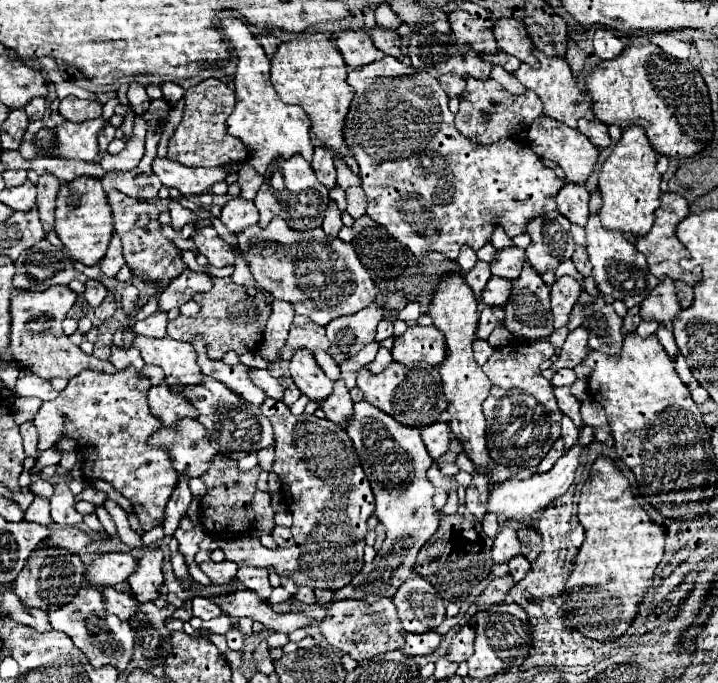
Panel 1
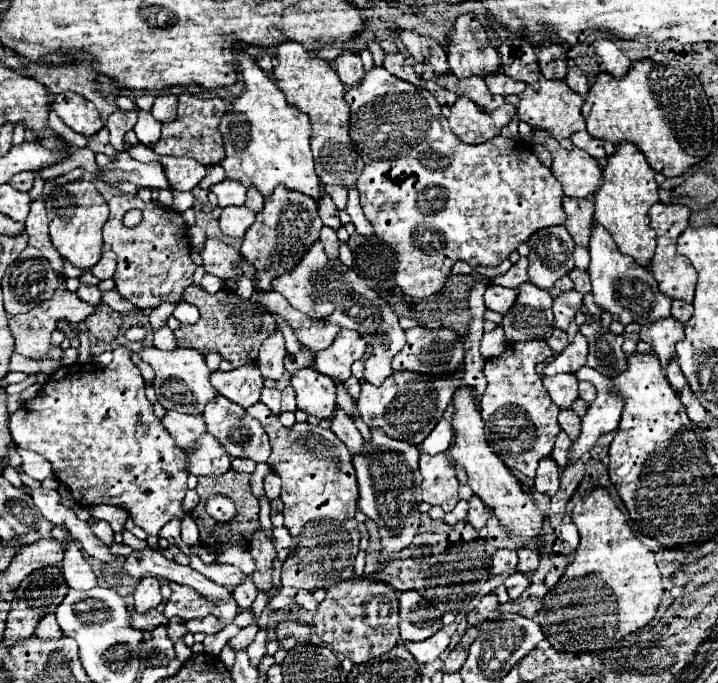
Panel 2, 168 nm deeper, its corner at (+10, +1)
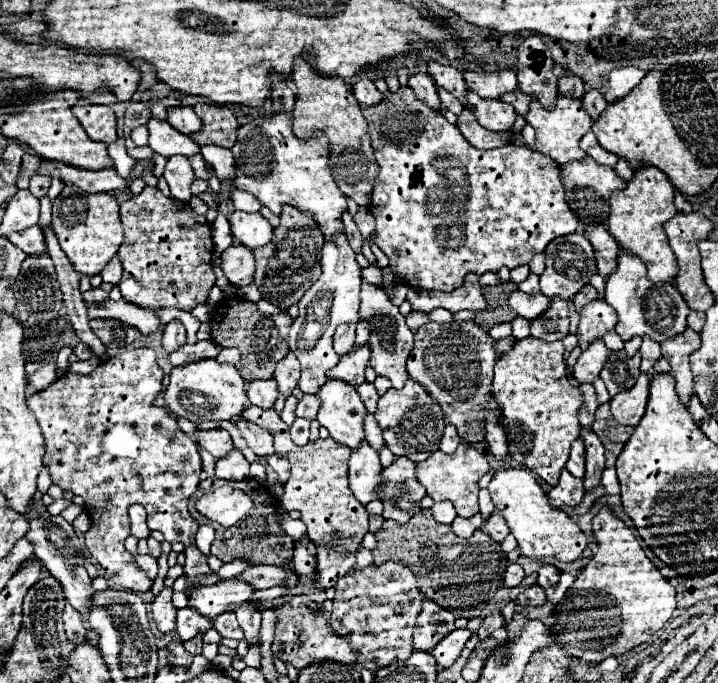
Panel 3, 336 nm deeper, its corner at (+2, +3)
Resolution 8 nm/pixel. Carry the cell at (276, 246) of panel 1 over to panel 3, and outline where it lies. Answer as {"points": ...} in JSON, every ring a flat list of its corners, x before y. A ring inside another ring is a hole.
{"points":[[366,281,362,283,362,293,360,293,360,317,372,325,372,335,370,335,370,347,372,347,372,357,370,365,376,371,376,375,388,377,392,381,392,387,402,389,404,383,408,381,408,371,406,371,406,359,412,351,414,345,414,333,408,329,404,315,398,311,396,305,390,303,388,295,374,287,368,285]]}

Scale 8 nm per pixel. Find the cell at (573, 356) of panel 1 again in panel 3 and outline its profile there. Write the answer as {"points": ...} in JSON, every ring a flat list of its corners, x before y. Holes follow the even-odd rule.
{"points":[[602,339,596,341,596,343,592,343,592,345,590,345,586,351,582,351,582,355,578,357,578,361,576,361,576,365,574,365,574,379,576,379,578,383,592,383,592,381,600,375,600,371,602,371,602,367,606,365,610,353,612,353,612,351,604,345]]}

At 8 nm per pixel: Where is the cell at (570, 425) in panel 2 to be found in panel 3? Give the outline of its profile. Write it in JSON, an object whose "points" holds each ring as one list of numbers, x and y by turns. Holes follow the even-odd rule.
{"points":[[582,429,582,441,586,445,586,477,584,477,584,489,592,491,600,485,602,471,606,469,606,457,604,447,594,431]]}

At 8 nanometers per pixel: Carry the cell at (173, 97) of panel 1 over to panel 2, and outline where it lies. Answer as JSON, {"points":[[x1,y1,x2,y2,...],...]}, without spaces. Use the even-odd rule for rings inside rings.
{"points":[[172,93,158,95,150,113,160,123,168,123,170,119,174,119,176,117,176,95,172,95]]}

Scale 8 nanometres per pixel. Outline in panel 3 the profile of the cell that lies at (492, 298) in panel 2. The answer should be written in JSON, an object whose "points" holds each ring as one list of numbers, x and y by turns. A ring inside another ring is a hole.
{"points":[[514,291,510,295,508,303,520,317,526,317,526,319,540,317,544,313,544,309,548,309,548,305,550,305,548,297,544,297,542,293,526,295,526,293,520,293,520,291]]}

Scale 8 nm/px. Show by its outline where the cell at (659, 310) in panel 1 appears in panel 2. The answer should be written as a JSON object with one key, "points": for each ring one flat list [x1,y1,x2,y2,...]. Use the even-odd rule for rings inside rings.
{"points":[[674,317,658,319,640,327,640,339,652,347,664,367,674,357,674,345,684,339,684,325]]}

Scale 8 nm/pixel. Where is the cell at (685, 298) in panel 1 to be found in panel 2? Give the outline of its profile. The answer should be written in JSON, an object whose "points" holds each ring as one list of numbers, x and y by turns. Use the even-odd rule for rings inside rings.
{"points":[[672,299,672,315,674,315,678,321,686,323,686,321,692,317,692,303]]}

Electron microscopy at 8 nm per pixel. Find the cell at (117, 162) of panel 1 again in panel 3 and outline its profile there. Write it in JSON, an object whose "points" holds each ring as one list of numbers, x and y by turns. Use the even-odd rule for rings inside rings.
{"points":[[184,155,170,157,167,160,162,176,170,185,170,191,172,191,174,199,184,201,184,203,190,201,190,183,192,183,192,179,196,175,194,175,194,171,190,167,188,157,184,157]]}

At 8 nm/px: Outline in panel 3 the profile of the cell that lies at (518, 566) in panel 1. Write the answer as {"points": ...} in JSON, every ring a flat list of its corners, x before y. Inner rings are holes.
{"points":[[532,585,532,587,528,587,528,589,524,589,524,591,520,593,518,603,520,603,520,605,534,605,534,607,540,607,540,605,546,603,546,593,544,593,542,587]]}

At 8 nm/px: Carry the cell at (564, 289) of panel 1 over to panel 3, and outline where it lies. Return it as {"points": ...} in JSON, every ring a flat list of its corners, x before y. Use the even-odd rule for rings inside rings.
{"points":[[592,301,588,303,580,313,580,327,578,327,578,341,594,343,602,339,608,331,616,329,616,313,612,313,612,307,606,301]]}

